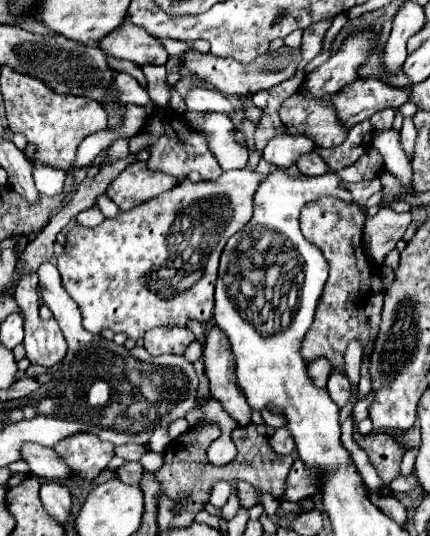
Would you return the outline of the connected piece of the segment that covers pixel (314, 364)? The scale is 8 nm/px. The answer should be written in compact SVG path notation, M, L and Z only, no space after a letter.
M316 358L310 362L310 376L314 376L314 382L318 386L326 386L328 380L328 372L330 372L330 362L326 358Z

